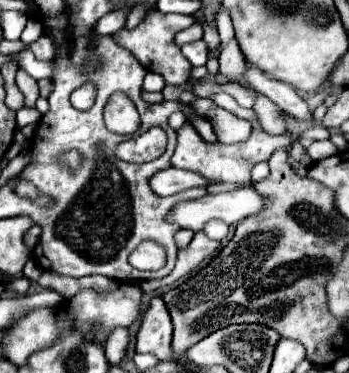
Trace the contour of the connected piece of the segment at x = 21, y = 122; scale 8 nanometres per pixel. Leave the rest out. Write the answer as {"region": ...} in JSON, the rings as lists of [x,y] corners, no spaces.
{"region":[[[22,107],[18,113],[16,113],[16,123],[18,123],[18,129],[22,129],[24,125],[30,125],[30,123],[38,123],[40,121],[40,113],[36,109],[28,109],[28,107]]]}

